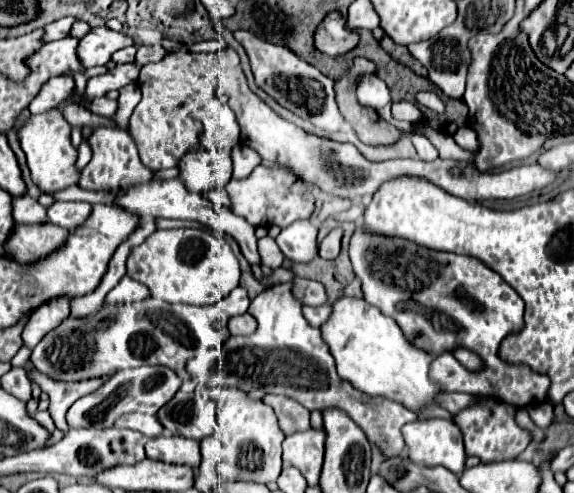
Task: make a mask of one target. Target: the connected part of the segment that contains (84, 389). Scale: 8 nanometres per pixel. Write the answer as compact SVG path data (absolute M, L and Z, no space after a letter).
M33 370L31 378L41 386L43 392L49 394L49 400L51 400L49 414L61 432L69 430L69 426L65 422L65 414L71 408L71 404L77 402L81 396L97 390L103 384L101 378L99 380L83 380L83 382L57 382L45 374L39 374L37 370Z

